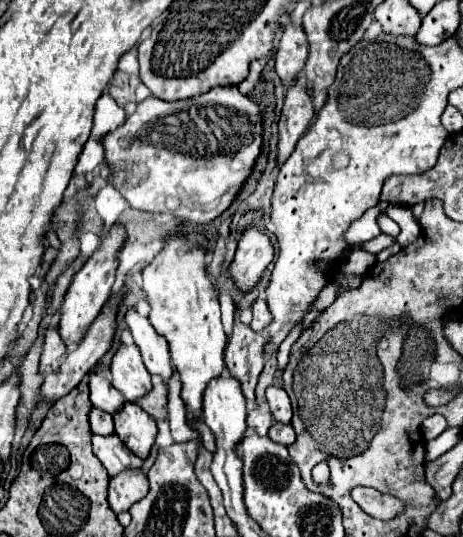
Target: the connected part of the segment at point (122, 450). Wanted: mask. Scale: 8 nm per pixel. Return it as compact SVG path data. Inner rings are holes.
M94 434L92 446L94 446L96 458L104 464L104 468L108 470L110 476L118 476L124 470L140 470L142 468L142 460L138 456L134 456L122 444L122 440L118 440L116 434L112 434L112 436Z

